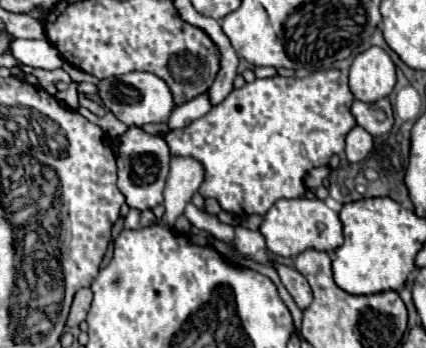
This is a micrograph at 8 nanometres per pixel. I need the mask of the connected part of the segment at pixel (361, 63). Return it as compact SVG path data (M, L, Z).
M372 46L360 52L350 66L350 90L356 100L374 102L386 98L396 84L396 66L380 48Z

